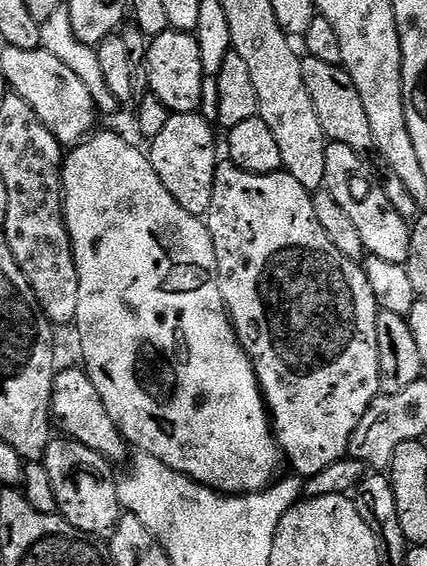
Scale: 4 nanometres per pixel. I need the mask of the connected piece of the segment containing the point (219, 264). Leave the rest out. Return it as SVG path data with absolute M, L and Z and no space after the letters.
M224 164L217 165L216 175L214 176L214 196L210 196L210 208L206 215L206 225L210 232L210 236L214 240L216 276L220 280L220 291L224 297L224 308L228 311L228 317L232 320L233 328L236 329L236 339L240 342L240 347L248 353L248 358L251 360L252 366L256 369L256 378L260 381L260 390L264 393L264 405L268 407L272 429L276 436L276 443L279 444L287 465L289 462L289 464L297 470L293 471L295 471L301 479L310 479L318 472L322 472L322 468L330 468L330 464L334 464L339 458L345 457L345 455L349 453L351 437L354 436L359 421L366 415L372 402L375 401L380 394L380 377L378 376L378 332L376 331L378 307L374 300L374 291L370 289L370 280L366 280L366 272L360 262L355 262L346 256L342 256L342 252L338 252L338 248L334 248L334 244L330 244L330 239L326 237L326 232L322 232L322 224L318 224L318 216L314 216L312 194L306 188L302 188L302 184L298 184L298 180L294 180L294 176L290 176L289 174L283 172L279 174L251 174L231 164L225 164L225 166Z

